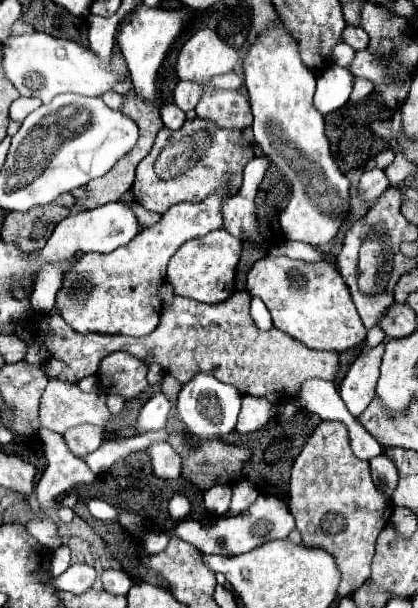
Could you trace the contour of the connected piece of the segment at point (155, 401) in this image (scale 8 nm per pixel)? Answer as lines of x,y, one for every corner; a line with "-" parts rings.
158,392
156,396
152,396
144,408
140,410
138,422
136,422
136,430
138,432
150,432
150,430
158,430
164,428
170,416
170,398
164,396
162,392

